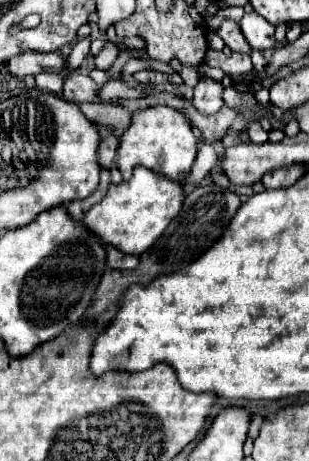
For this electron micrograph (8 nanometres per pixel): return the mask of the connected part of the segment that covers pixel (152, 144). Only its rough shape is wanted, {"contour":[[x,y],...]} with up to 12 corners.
{"contour":[[167,105],[133,113],[117,167],[143,165],[183,183],[197,139]]}

